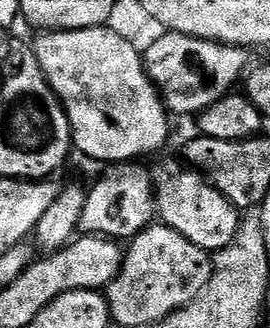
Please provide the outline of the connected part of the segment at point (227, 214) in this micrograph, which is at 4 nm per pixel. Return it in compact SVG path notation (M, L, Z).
M181 161L179 162L162 162L152 170L156 214L161 225L170 226L176 232L180 232L180 236L192 240L192 244L205 250L217 252L228 248L228 244L232 244L232 240L238 234L240 225L238 207L233 206L214 187L213 182L207 180L197 170L187 168Z

